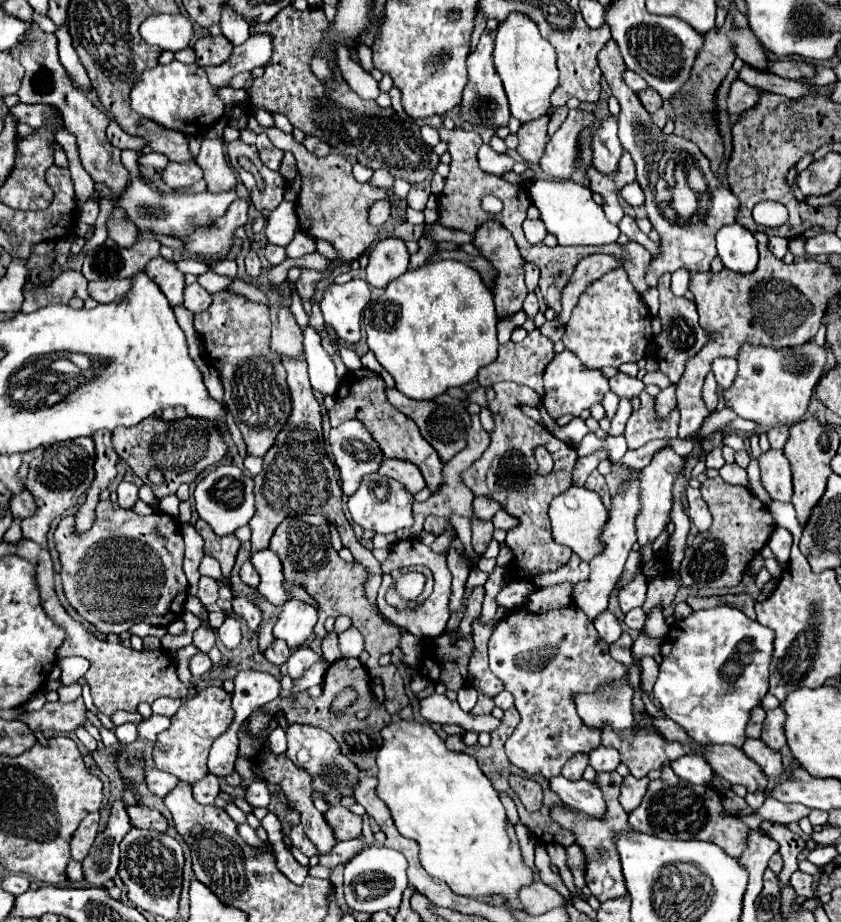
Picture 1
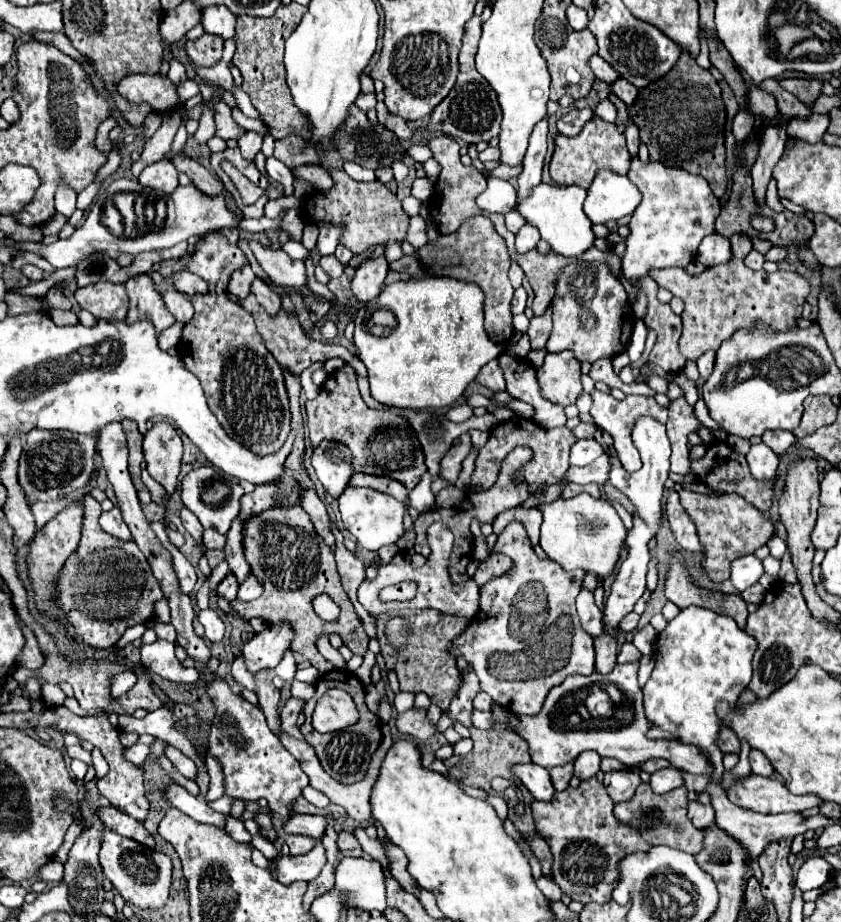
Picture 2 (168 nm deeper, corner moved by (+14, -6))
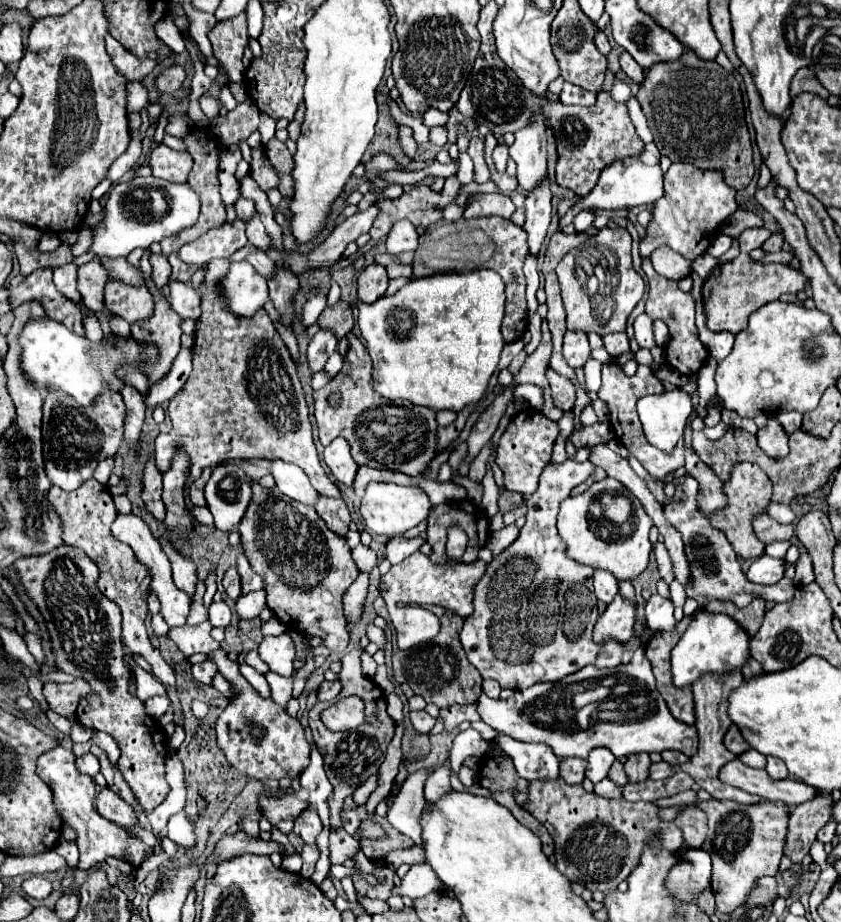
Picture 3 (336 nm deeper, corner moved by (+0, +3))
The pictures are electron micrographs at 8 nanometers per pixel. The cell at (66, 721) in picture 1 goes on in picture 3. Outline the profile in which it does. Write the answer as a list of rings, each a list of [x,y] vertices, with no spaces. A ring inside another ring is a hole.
[[[60,545],[46,555],[14,561],[14,569],[18,571],[26,595],[36,603],[46,621],[56,667],[60,667],[60,671],[100,671],[100,679],[92,679],[90,683],[92,693],[84,697],[84,705],[78,709],[80,723],[114,737],[122,751],[116,767],[124,775],[140,807],[150,813],[170,793],[164,769],[168,735],[164,735],[158,721],[154,733],[154,719],[146,715],[144,703],[128,689],[134,673],[124,661],[122,615],[118,605],[100,593],[98,567],[82,553],[82,549]]]

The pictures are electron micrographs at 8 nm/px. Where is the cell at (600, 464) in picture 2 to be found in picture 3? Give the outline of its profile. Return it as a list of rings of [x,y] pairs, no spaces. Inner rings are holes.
[[[568,459],[564,463],[548,463],[540,475],[538,489],[526,499],[526,523],[520,529],[518,539],[500,555],[492,557],[492,563],[486,565],[486,573],[474,585],[474,613],[464,619],[460,641],[466,657],[480,671],[480,675],[484,679],[496,679],[504,689],[516,691],[534,683],[560,681],[584,665],[592,665],[602,649],[602,643],[596,645],[592,641],[592,629],[598,619],[596,597],[590,589],[592,569],[566,557],[566,545],[562,545],[562,539],[556,531],[560,503],[576,485],[584,483],[594,469],[596,467],[590,461],[574,463]]]

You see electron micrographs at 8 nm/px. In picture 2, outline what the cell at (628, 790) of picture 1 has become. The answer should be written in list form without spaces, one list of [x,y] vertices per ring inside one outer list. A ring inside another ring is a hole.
[[[620,770],[620,772],[604,774],[604,786],[608,790],[608,796],[614,800],[614,804],[630,800],[638,784],[640,784],[640,776],[636,770],[630,770],[630,772]]]

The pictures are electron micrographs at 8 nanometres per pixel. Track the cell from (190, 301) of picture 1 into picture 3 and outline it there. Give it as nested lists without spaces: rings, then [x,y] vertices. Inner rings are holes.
[[[170,281],[168,301],[170,301],[170,307],[182,319],[198,319],[200,317],[200,297],[188,283]]]

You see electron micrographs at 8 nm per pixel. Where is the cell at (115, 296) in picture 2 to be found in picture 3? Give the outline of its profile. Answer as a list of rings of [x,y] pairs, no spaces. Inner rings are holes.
[[[108,281],[104,299],[106,307],[130,325],[134,321],[144,321],[150,317],[150,313],[154,313],[154,301],[146,287],[128,287],[118,281]]]

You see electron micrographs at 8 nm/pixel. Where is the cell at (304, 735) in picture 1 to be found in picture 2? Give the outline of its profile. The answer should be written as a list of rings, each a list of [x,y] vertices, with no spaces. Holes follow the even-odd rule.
[[[290,698],[284,708],[280,710],[280,726],[286,734],[292,734],[292,738],[302,738],[304,740],[304,734],[300,734],[300,728],[296,726],[296,720],[298,720],[298,712],[302,710],[304,702],[302,700],[296,700],[296,698]]]

